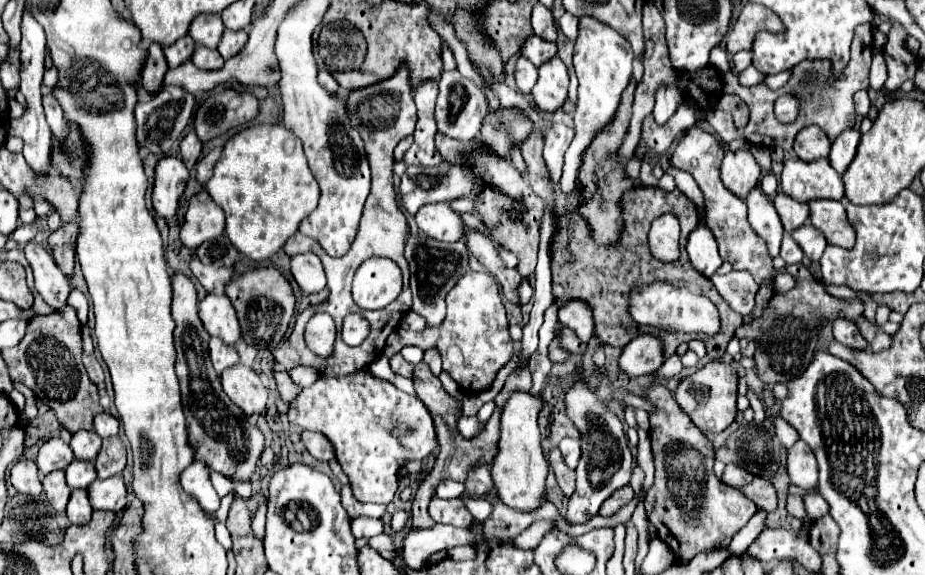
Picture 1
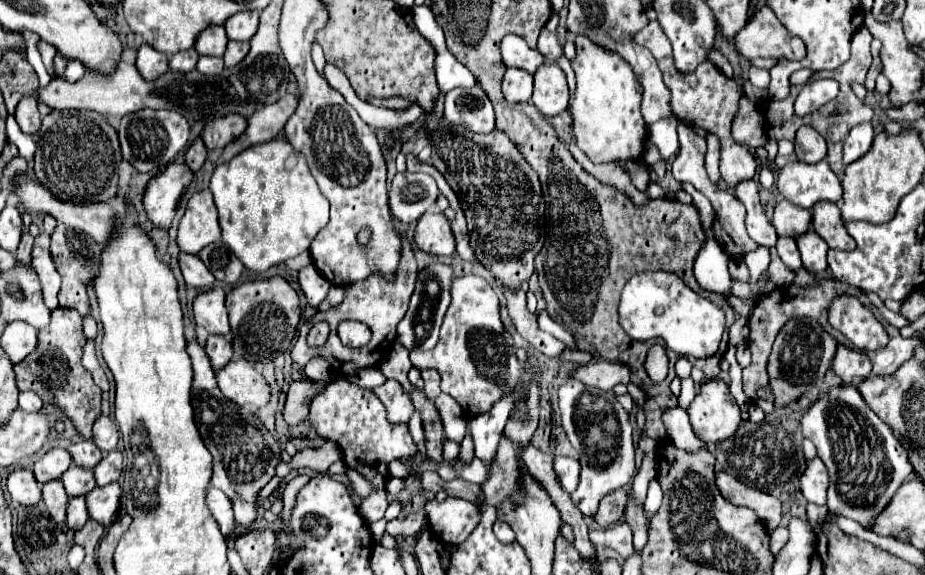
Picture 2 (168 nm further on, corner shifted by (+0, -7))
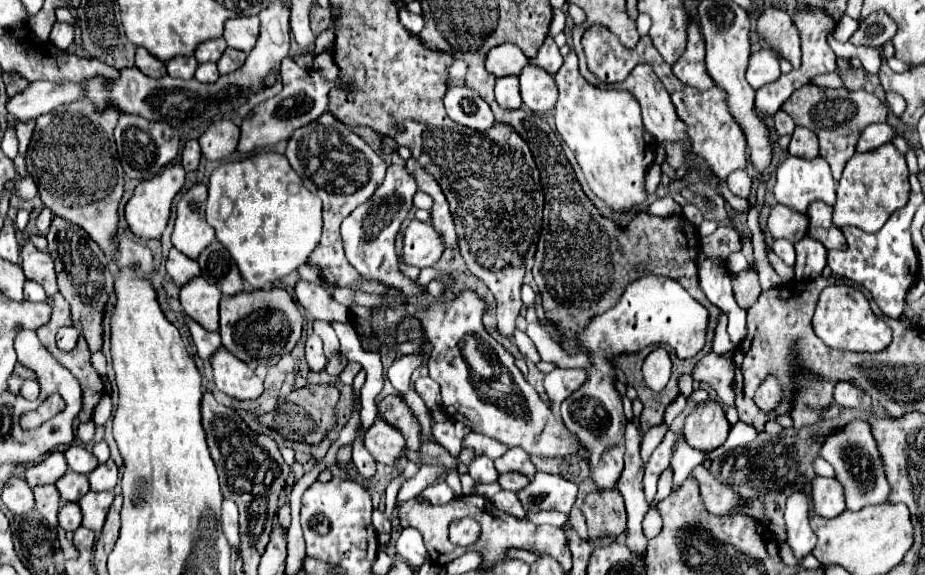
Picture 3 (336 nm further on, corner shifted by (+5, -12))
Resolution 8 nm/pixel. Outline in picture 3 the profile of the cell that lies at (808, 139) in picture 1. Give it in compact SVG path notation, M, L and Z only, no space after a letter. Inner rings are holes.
M795 127L793 139L789 143L789 155L803 157L803 159L815 159L819 155L817 135L805 127Z

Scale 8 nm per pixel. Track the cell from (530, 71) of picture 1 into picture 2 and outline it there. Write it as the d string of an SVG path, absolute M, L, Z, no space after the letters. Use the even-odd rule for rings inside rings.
M508 68L502 82L502 92L508 102L530 102L532 84L532 74L518 68Z

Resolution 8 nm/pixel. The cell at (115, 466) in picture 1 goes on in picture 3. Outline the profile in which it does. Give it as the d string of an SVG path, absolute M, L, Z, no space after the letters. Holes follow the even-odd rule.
M113 459L101 463L89 475L89 485L93 491L113 491L117 485L117 465Z

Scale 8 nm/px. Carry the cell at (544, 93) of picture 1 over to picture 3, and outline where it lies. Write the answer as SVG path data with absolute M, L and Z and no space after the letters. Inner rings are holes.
M525 65L521 75L521 97L529 111L537 115L549 113L557 103L557 85L555 79L541 67Z

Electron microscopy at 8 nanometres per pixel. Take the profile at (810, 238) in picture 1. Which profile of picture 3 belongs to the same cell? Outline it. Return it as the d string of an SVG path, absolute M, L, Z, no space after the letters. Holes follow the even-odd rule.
M801 239L795 243L797 263L795 263L795 281L817 279L827 265L827 249L821 247L815 239Z

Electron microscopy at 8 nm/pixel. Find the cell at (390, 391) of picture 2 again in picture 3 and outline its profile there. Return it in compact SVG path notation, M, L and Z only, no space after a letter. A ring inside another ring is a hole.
M377 417L375 423L365 431L363 445L373 455L375 461L385 463L385 465L393 465L397 455L405 447L405 439L395 427L391 427L381 417Z

